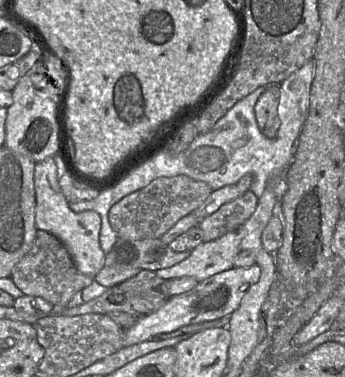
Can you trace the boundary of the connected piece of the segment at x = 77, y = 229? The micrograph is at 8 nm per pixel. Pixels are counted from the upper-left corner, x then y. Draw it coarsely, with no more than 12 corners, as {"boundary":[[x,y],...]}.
{"boundary":[[53,157],[34,167],[36,227],[56,236],[77,269],[105,266],[101,216],[73,212]]}

